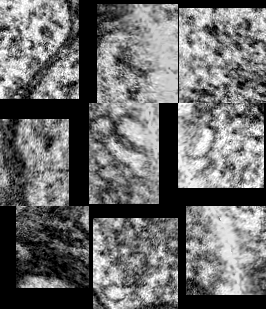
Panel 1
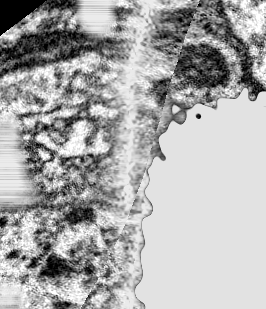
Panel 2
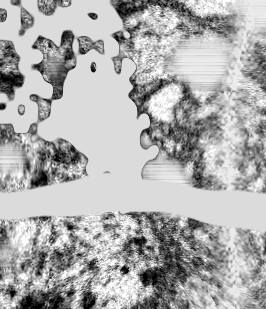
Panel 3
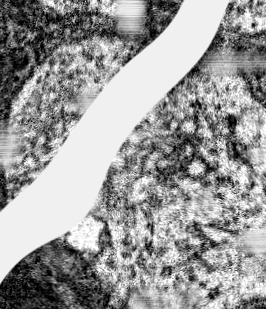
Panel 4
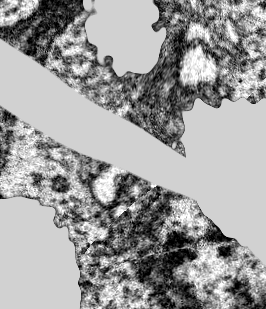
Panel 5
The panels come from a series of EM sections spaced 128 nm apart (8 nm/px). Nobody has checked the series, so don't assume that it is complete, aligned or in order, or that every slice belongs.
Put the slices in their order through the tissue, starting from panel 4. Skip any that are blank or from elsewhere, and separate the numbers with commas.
4, 1, 5, 3, 2

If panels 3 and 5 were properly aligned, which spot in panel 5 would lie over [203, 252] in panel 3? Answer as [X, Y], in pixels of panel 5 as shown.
[211, 59]

